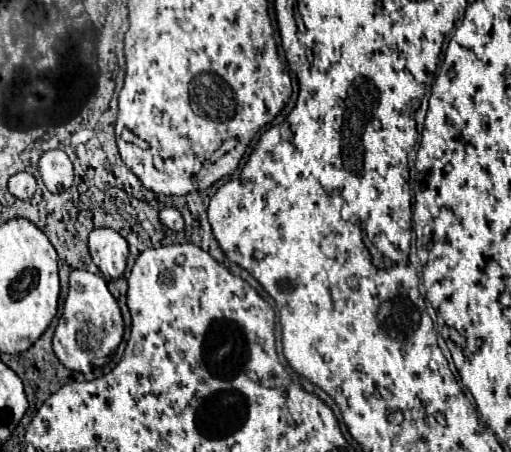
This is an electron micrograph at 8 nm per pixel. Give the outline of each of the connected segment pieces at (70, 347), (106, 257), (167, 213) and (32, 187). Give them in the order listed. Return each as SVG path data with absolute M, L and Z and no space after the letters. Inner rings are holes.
M90 271L70 273L70 293L64 303L62 319L54 333L54 353L60 363L76 373L90 373L96 367L108 363L110 355L116 351L124 335L124 321L120 307L106 287L104 277Z
M94 229L90 233L90 255L106 279L118 279L126 269L128 243L114 229Z
M164 207L164 209L160 211L160 221L162 221L168 229L172 229L172 231L182 231L182 229L184 229L184 219L182 219L180 211L174 209L174 207Z
M24 171L16 173L8 181L8 189L18 199L32 199L32 195L36 191L36 179L30 173L24 173Z

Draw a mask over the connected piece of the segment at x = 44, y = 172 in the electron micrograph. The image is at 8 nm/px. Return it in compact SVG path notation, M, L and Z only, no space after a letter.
M60 149L46 151L40 157L38 171L40 171L42 183L46 185L46 189L50 193L60 193L60 191L72 187L74 167L72 167L72 161L68 159L68 155Z

